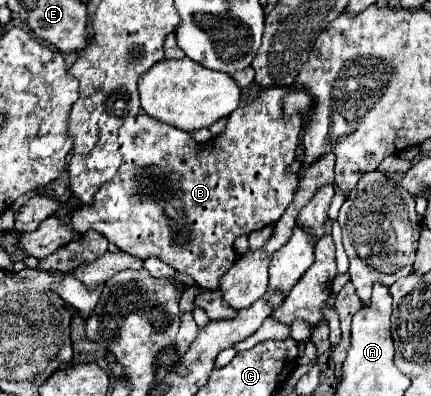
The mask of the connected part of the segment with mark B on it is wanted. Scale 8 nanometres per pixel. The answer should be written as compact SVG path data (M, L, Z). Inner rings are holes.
M289 88L261 90L261 94L249 106L237 108L233 114L229 114L227 130L221 136L211 138L205 144L195 142L191 134L163 124L147 114L127 118L119 128L119 150L123 162L117 178L97 190L93 204L79 206L75 212L71 212L69 222L51 218L45 220L35 232L27 232L27 236L19 234L19 248L29 256L45 258L57 248L65 246L77 232L85 234L87 230L97 230L119 250L139 258L157 256L177 272L189 274L199 288L217 290L219 278L237 260L237 252L233 250L235 238L277 222L297 190L297 174L289 172L289 164L295 158L295 144L299 144L303 122L299 122L299 116L283 116L281 100L287 90Z

